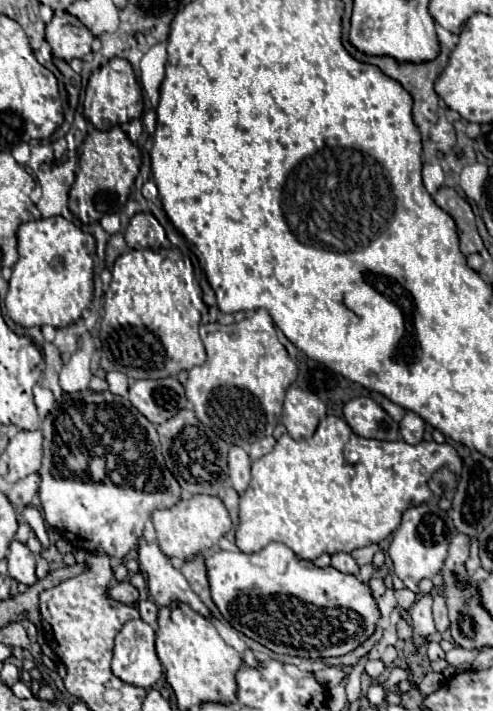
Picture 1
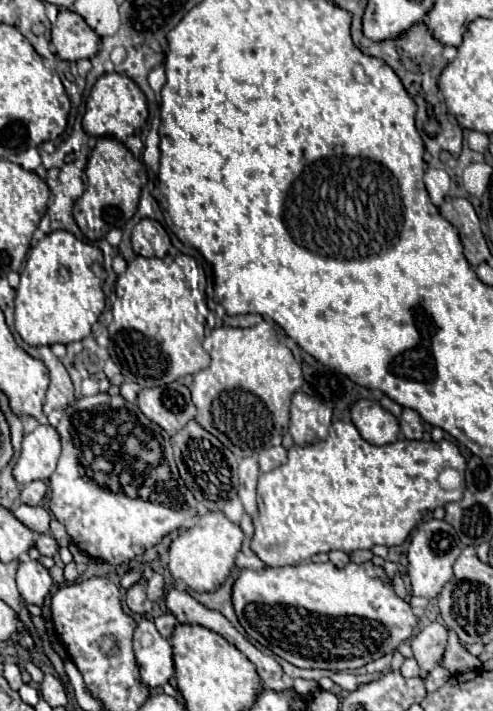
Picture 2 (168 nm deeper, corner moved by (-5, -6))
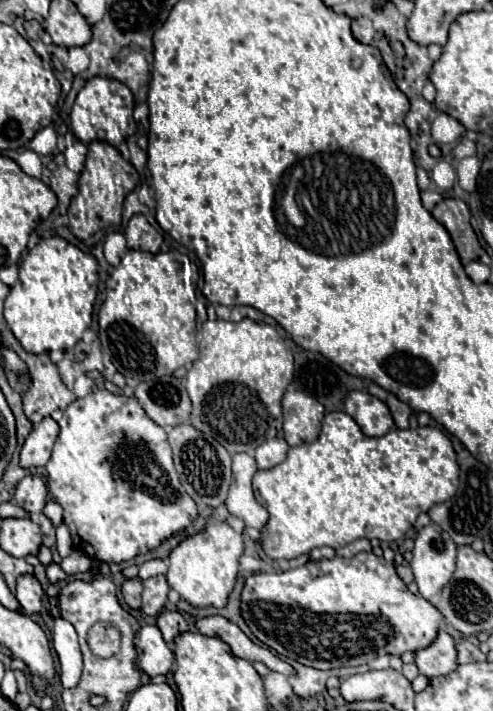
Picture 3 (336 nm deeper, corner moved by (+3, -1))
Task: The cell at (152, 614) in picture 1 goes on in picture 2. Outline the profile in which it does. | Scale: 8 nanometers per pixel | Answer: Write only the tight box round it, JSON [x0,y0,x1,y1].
[156,613,178,639]

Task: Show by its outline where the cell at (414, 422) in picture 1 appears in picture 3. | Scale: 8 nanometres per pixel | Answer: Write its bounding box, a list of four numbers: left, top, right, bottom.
[386,394,412,428]

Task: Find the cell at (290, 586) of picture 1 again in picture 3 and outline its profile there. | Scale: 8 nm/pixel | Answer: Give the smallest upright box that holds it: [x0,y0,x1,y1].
[240,552,442,670]

